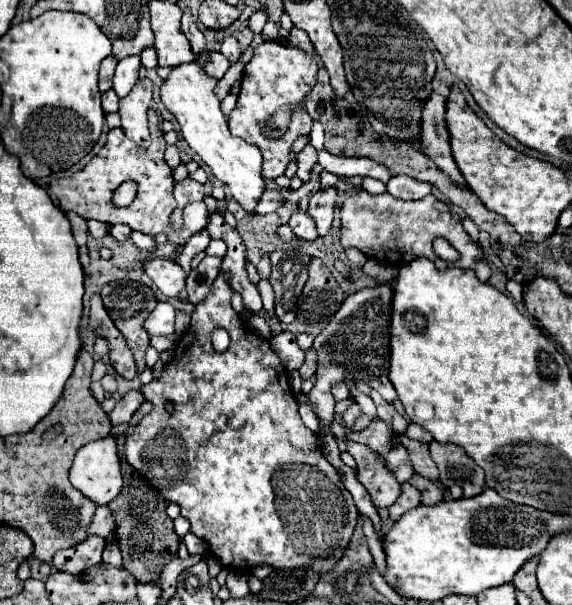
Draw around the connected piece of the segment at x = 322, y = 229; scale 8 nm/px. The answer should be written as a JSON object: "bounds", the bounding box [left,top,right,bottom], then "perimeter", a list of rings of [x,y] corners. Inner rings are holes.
{"bounds":[309,186,337,236],"perimeter":[[[329,186],[329,188],[319,188],[315,192],[311,192],[311,200],[309,200],[309,216],[315,220],[317,224],[317,232],[319,236],[325,236],[331,228],[333,222],[333,208],[337,202],[337,188]]]}

